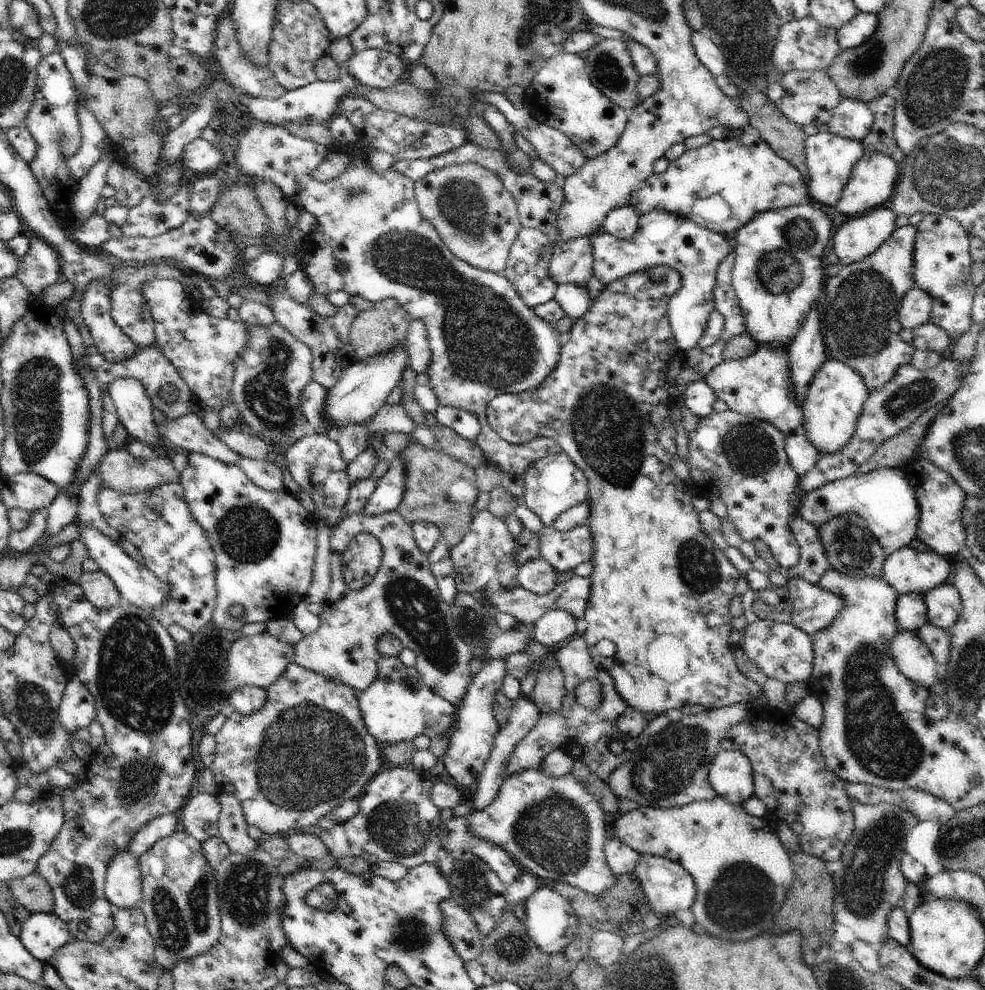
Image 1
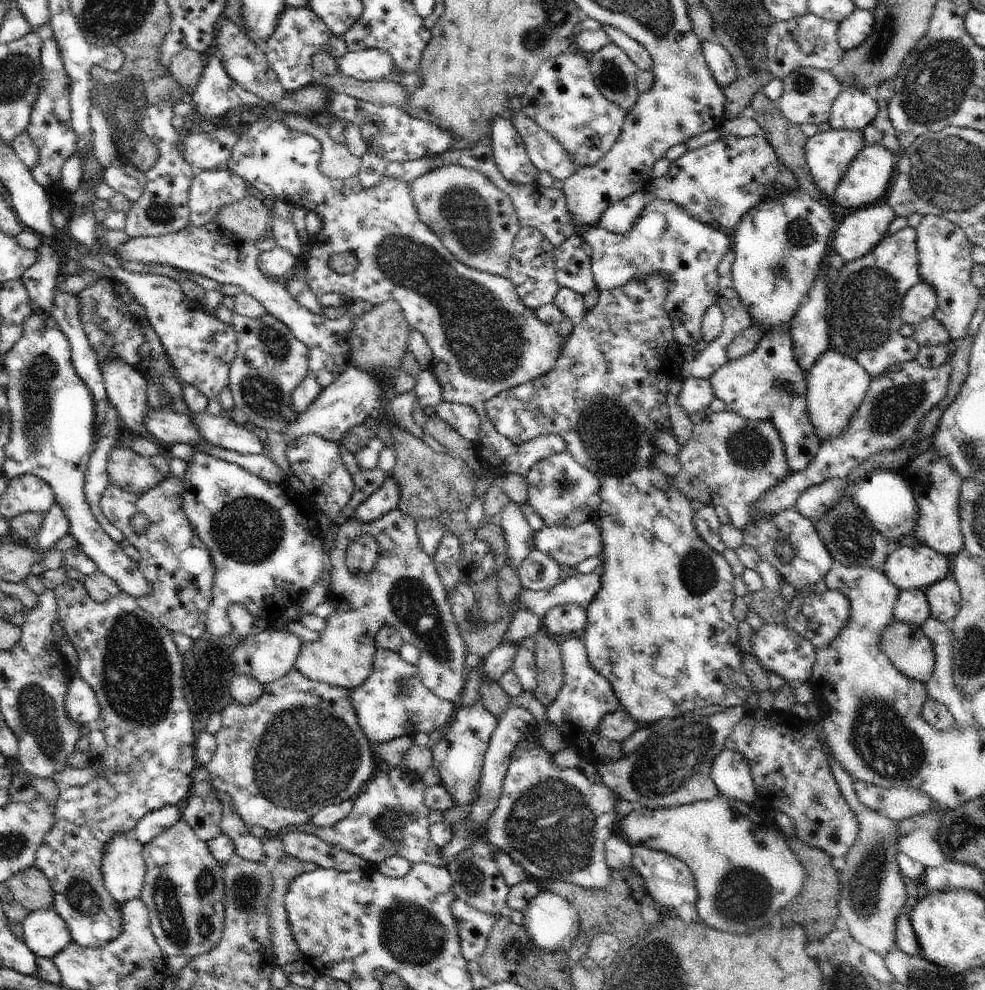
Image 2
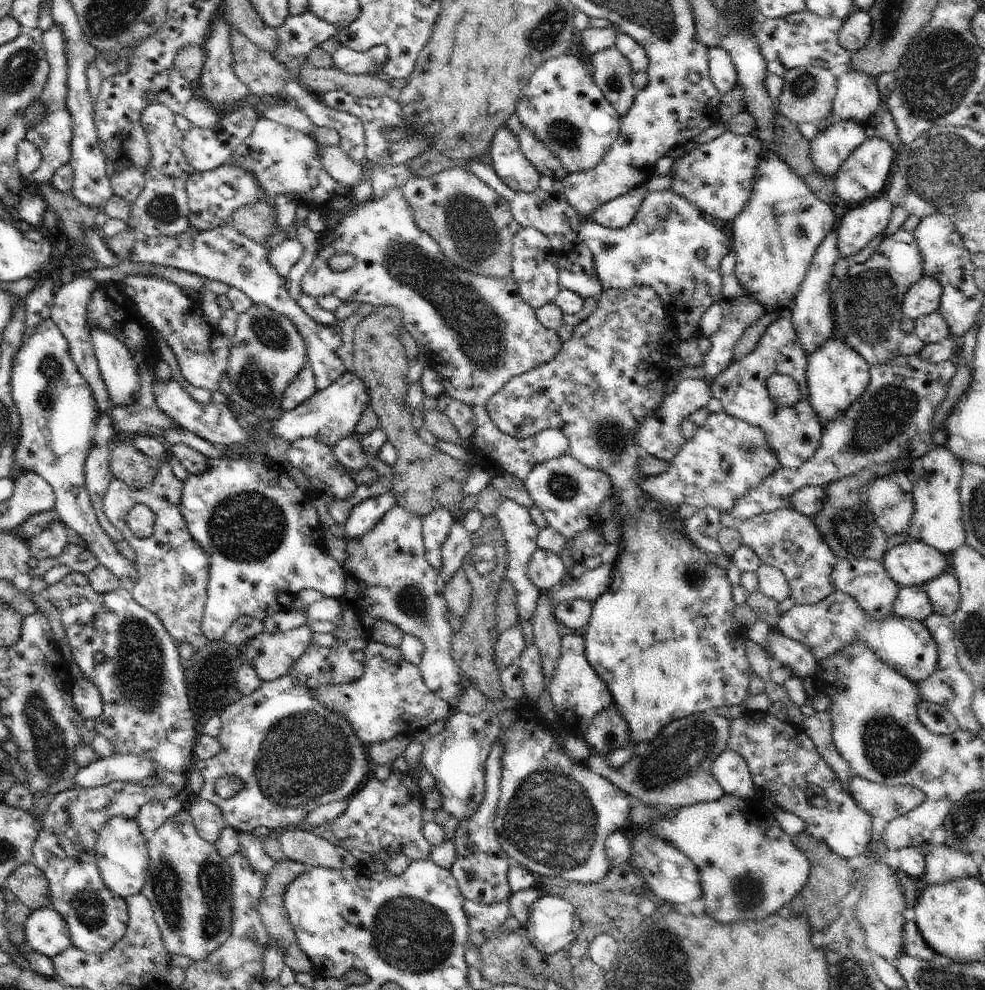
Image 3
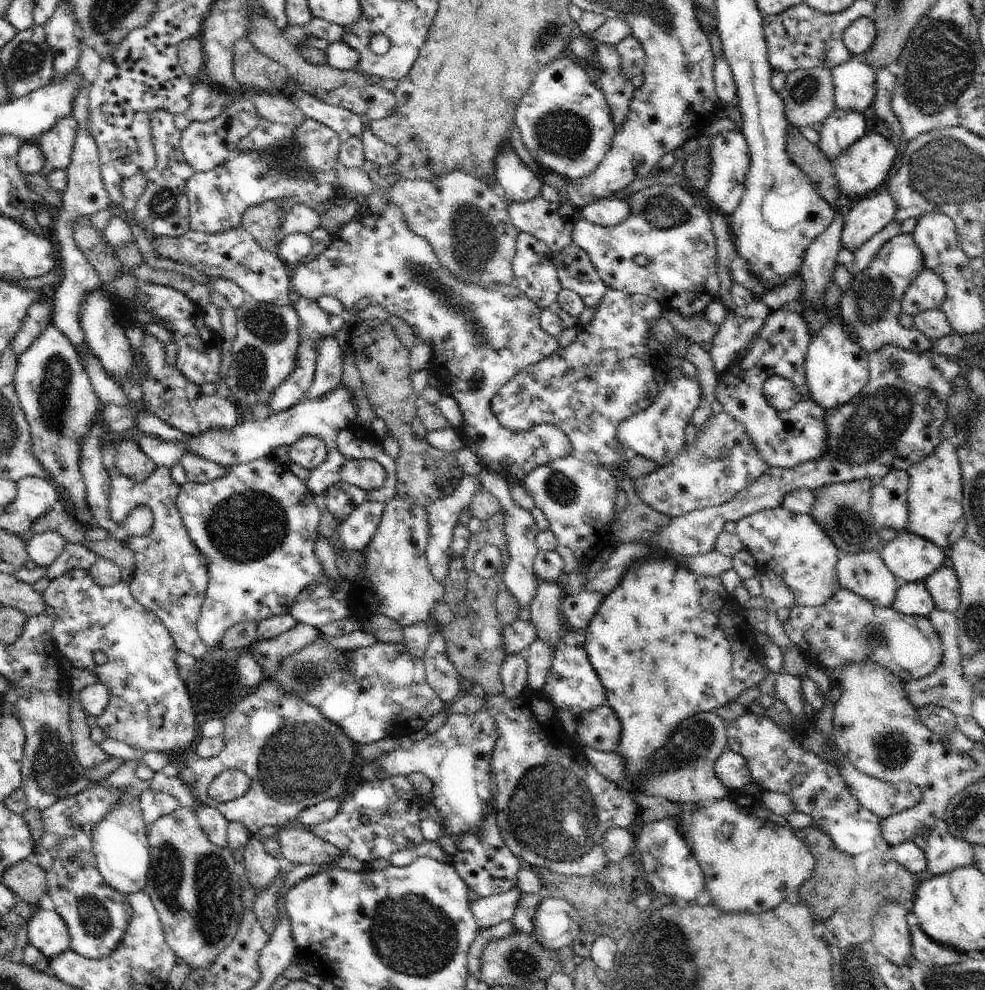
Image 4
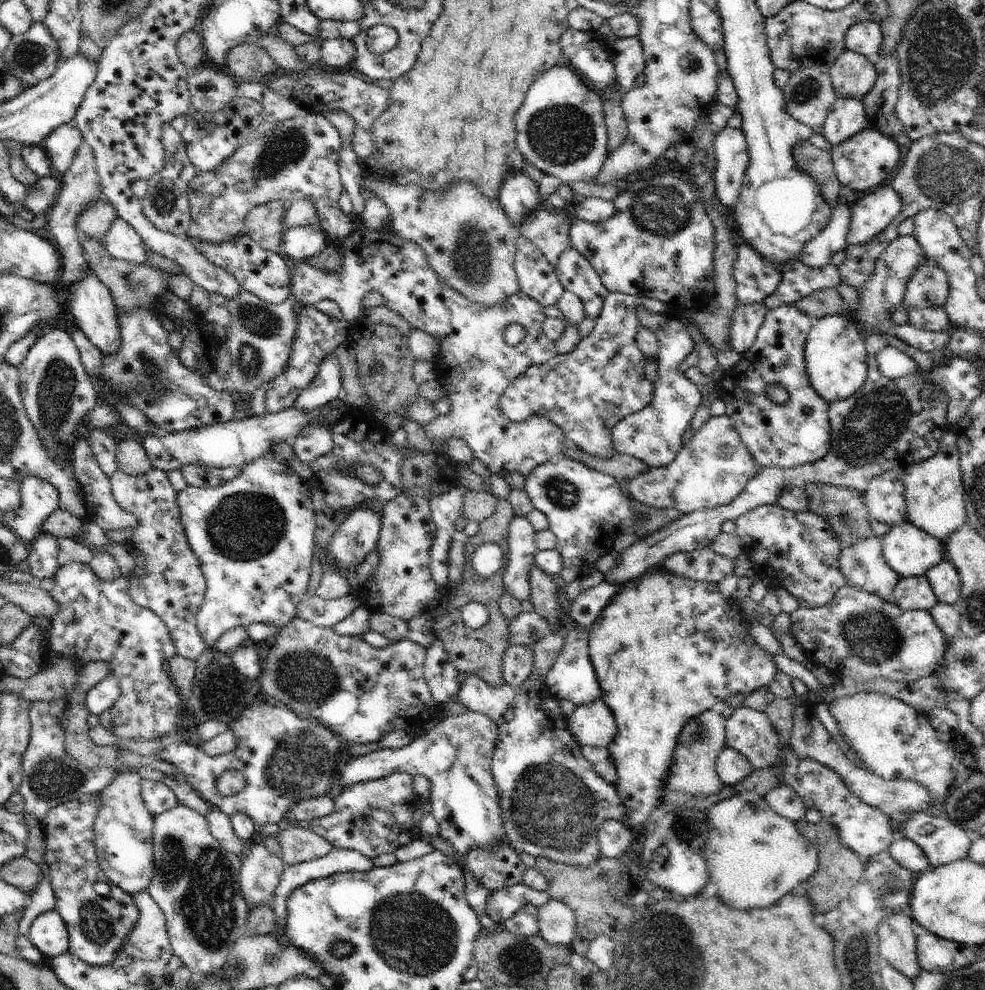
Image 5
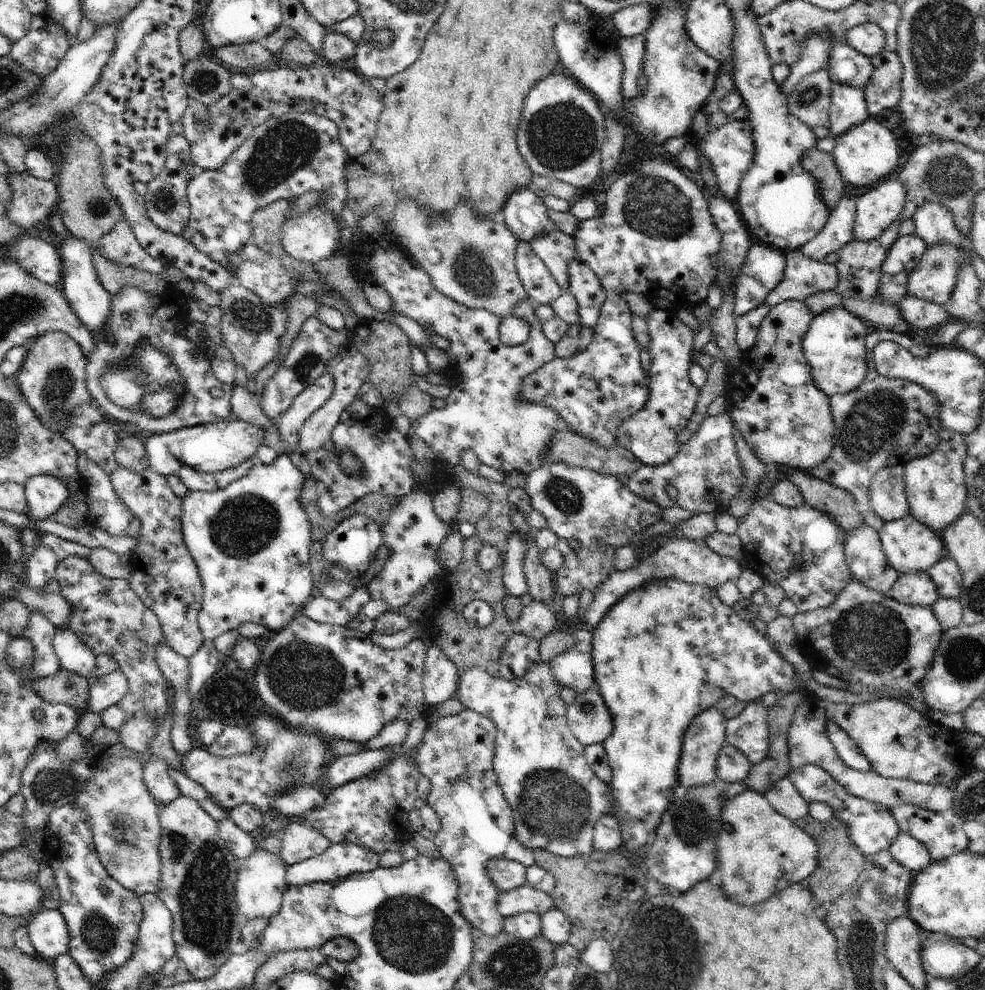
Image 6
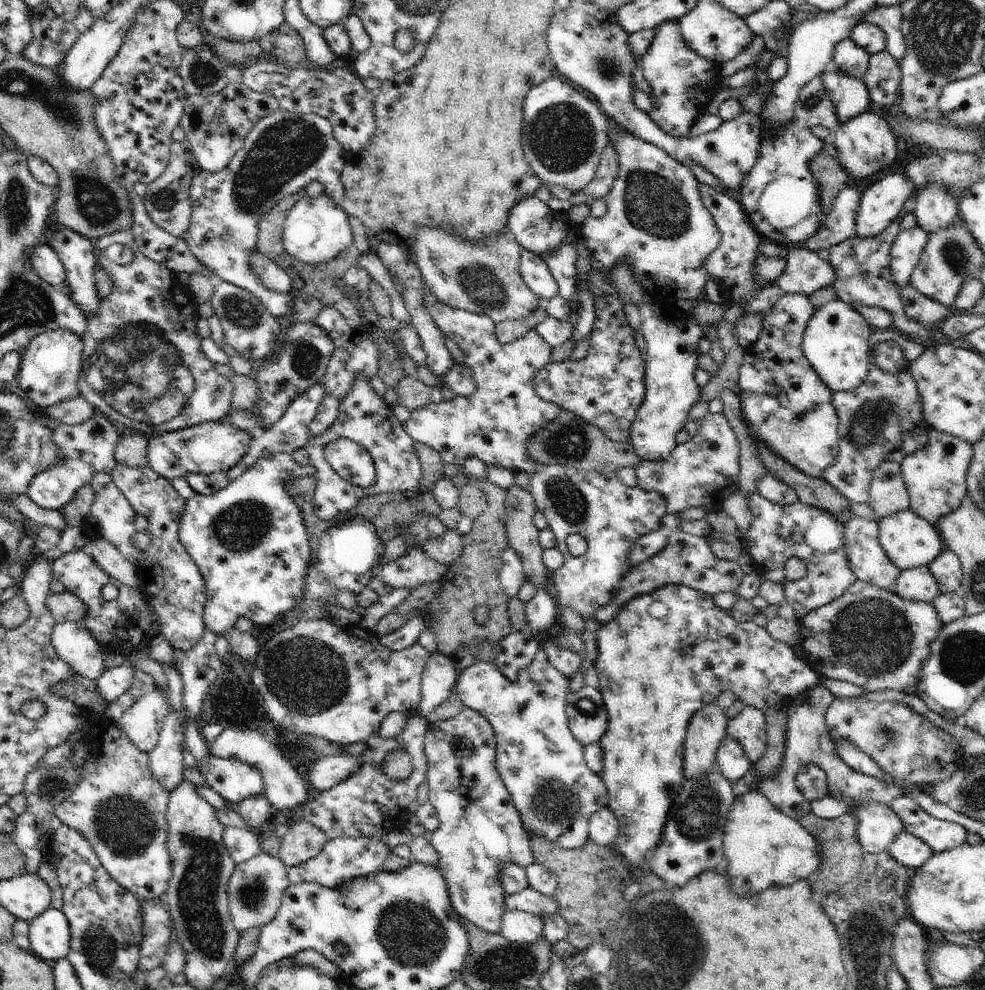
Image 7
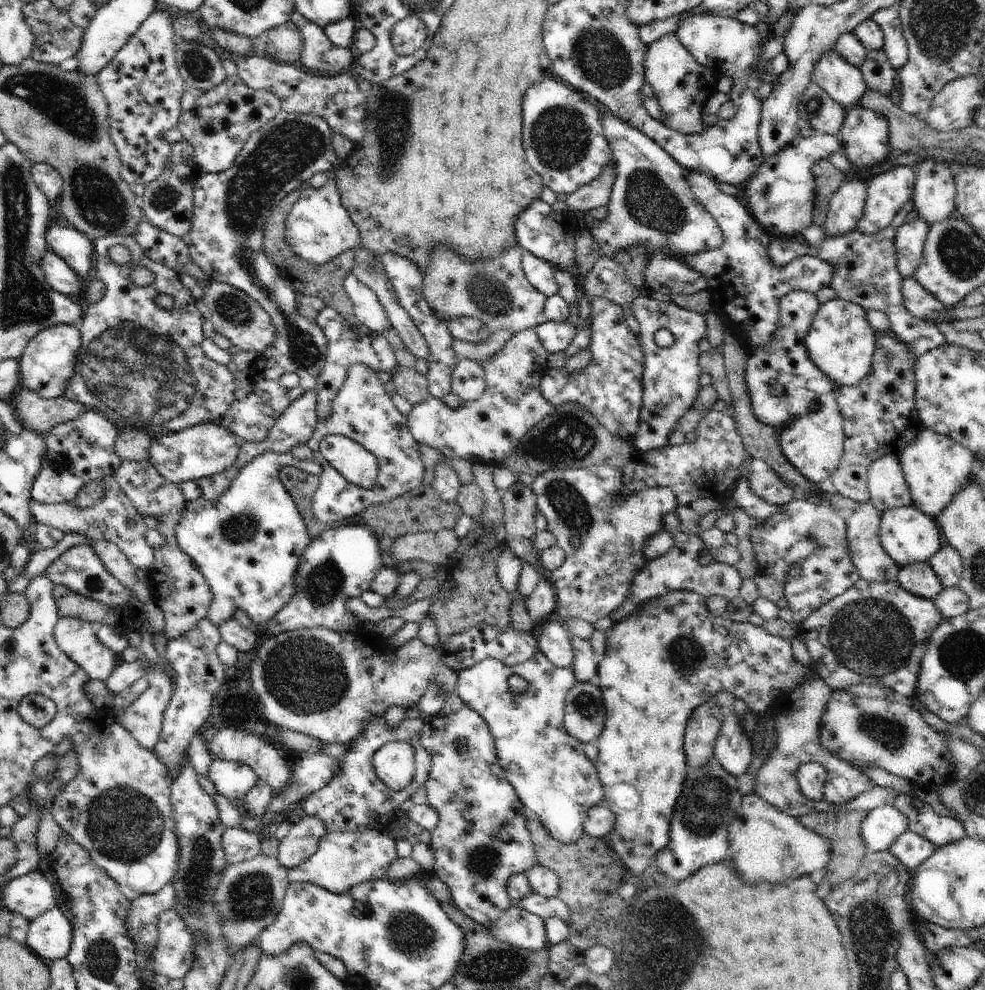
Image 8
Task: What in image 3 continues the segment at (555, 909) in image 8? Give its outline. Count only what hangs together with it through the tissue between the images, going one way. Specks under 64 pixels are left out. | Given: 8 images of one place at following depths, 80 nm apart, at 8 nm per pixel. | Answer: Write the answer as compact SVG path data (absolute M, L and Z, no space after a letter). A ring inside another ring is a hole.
M510 897L501 903L497 902L495 905L483 905L482 903L475 903L468 899L463 902L464 914L467 914L467 919L469 920L468 938L469 942L474 944L474 948L478 948L480 951L484 941L504 924L506 918L511 914L509 902Z

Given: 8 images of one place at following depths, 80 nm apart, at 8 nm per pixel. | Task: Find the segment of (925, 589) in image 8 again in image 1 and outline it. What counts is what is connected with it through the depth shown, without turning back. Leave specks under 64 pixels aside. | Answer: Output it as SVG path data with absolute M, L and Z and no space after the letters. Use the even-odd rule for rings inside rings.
M900 594L895 616L899 630L919 630L928 621L928 610L924 594Z

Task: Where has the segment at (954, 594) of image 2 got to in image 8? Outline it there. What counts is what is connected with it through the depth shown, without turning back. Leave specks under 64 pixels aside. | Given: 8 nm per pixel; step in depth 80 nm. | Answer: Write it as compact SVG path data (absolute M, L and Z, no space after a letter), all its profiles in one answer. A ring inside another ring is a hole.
M944 543L929 563L944 589L958 587L963 577L963 560L953 546Z

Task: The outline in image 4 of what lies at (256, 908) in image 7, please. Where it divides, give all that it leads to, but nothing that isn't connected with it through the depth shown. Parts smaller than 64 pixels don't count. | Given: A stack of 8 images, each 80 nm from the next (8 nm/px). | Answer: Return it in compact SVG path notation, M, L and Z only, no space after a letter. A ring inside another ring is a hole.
M257 835L249 838L238 855L245 862L244 878L257 890L257 894L273 883L283 865L282 860L278 860L266 852L264 839Z

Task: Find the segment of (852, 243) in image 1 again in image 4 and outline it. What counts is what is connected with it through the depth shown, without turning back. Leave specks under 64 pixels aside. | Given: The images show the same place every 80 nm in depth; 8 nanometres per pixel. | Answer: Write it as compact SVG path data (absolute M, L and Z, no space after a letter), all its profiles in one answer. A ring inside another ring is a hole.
M886 188L855 201L843 220L843 248L853 253L857 251L894 218L896 209L896 203Z

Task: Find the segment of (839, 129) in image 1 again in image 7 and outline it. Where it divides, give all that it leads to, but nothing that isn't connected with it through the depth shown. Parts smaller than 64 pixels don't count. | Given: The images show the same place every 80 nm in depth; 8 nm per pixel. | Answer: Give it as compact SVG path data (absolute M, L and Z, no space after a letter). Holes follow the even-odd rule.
M846 37L835 46L831 65L851 75L852 78L863 80L869 67L870 57L871 55L850 37Z

